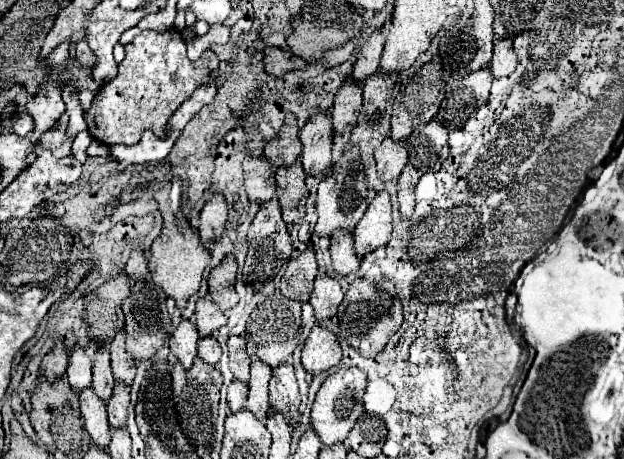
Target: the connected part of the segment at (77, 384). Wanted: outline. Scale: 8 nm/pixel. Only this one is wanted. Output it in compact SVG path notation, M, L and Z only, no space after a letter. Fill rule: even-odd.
M76 346L70 352L70 362L68 362L66 378L68 378L70 386L74 386L76 392L80 392L82 388L90 386L90 382L92 382L92 360L84 352L84 348Z

